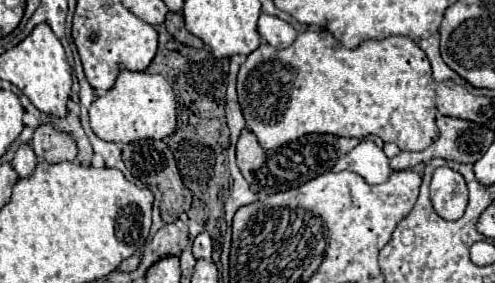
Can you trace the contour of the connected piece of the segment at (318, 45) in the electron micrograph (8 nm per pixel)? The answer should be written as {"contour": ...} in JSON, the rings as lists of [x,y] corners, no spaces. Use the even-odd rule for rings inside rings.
{"contour":[[[307,30],[283,50],[261,44],[247,56],[239,70],[237,94],[247,126],[265,150],[279,148],[303,134],[335,134],[347,138],[375,134],[383,142],[397,144],[401,150],[425,150],[439,134],[435,124],[435,82],[429,60],[425,52],[405,36],[367,40],[351,50],[327,30]]]}

